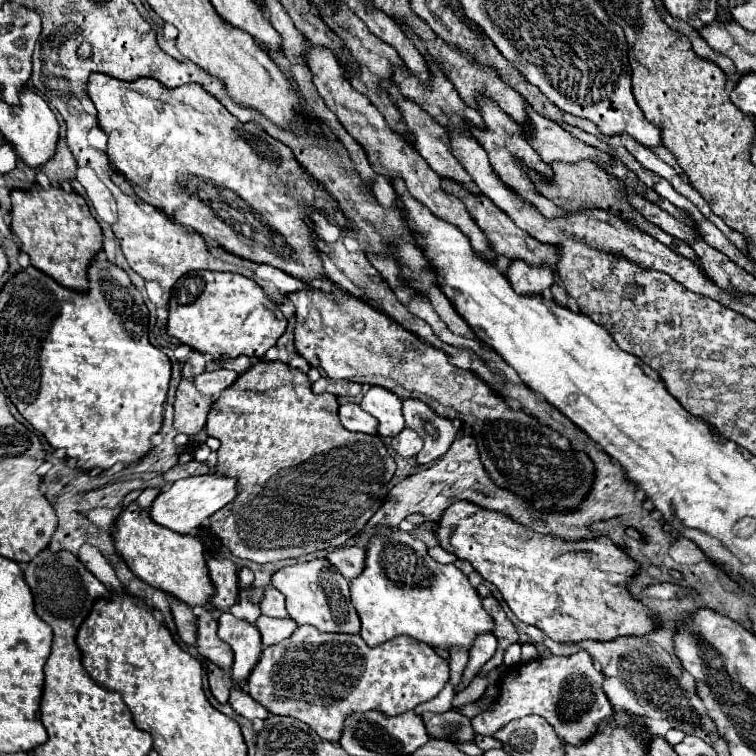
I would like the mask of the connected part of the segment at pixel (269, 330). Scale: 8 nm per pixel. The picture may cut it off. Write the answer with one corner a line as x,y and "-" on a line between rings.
196,270
196,272
184,274
174,284
170,304
168,304
168,334
180,340
182,344
190,346
192,350
210,354
214,360
238,358
242,354
262,358
268,352
268,348
272,348
278,342
278,338
284,334
286,324
288,322
280,312
278,304
252,278
228,274
228,272

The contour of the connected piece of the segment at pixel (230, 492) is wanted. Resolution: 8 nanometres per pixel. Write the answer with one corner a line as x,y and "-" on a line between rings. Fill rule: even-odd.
204,474
204,476
190,476
172,482
168,488
164,488
150,508
150,518
170,528
178,534
190,534
194,528
198,528
206,518
210,518
214,512
224,508
230,500
236,496
236,480
220,474

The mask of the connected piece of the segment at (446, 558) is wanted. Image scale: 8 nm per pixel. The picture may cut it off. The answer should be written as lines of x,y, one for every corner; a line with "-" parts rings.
434,546
430,548
430,556
436,560
436,562
442,562
442,564
448,564
448,562
456,562
456,556
448,550
444,550
442,546

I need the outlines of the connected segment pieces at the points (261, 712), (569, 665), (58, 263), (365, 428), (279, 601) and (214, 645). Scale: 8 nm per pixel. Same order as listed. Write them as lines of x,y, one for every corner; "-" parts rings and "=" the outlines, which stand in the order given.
234,688
232,690
232,694
230,694
230,704
232,704
232,708
240,714
240,716
244,716
244,718
248,718
248,720
254,720
254,718
266,718
266,716
270,716
262,706
258,706
258,702
254,702
244,690
240,690
240,688
=
580,650
572,656
544,656
528,664
516,664
506,670
500,680
500,698
494,704
492,712
484,712
472,718
476,734
492,736
498,728
510,720
538,714
550,722
558,738
564,744
582,744
586,742
598,726
598,722
612,716
612,704
602,692
604,676
592,664
592,658
=
34,186
28,192
12,192
12,232
22,244
22,252
30,256
34,268
52,276
58,284
86,292
88,278
86,270
94,256
102,250
102,230
88,210
88,204
76,192
62,188
44,190
=
342,404
338,410
340,422
350,432
362,432
362,434
376,434
376,418
366,414
358,404
=
268,586
266,598
260,604
260,610
264,616
274,616
274,618
286,618
286,606
284,606
284,594
276,590
274,586
=
202,612
198,616
198,634
196,634
198,640
196,640
196,648
198,648
198,652
206,660
210,660
210,662
218,664
222,670
230,672
234,656
230,652
230,646
218,638
216,630
218,630
216,618
210,612

